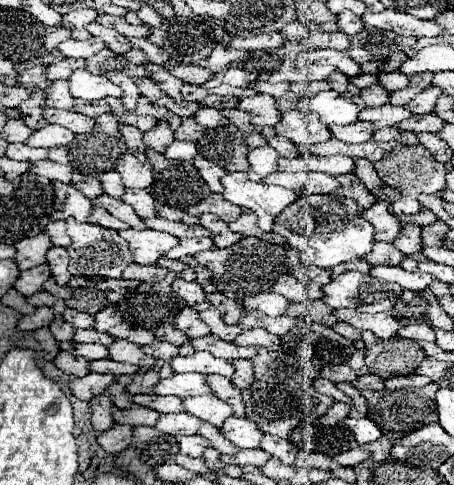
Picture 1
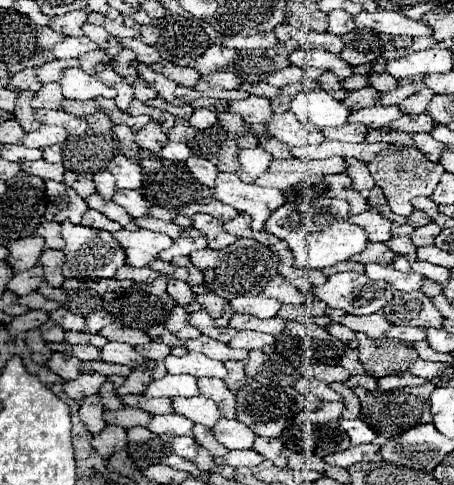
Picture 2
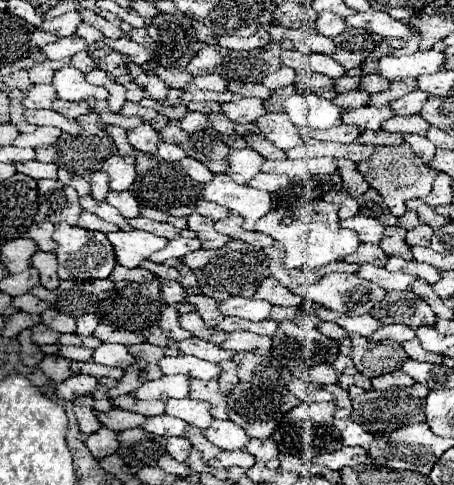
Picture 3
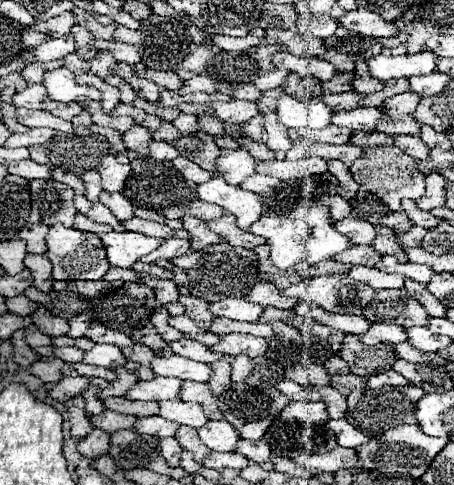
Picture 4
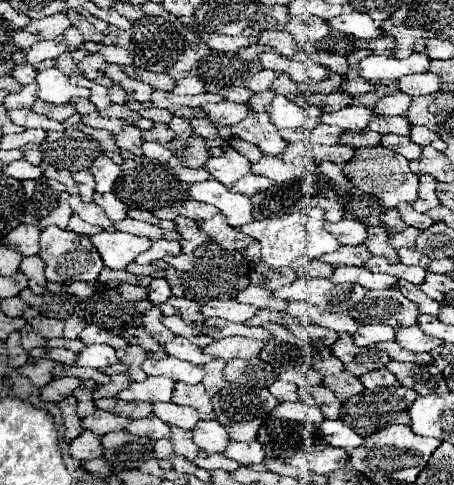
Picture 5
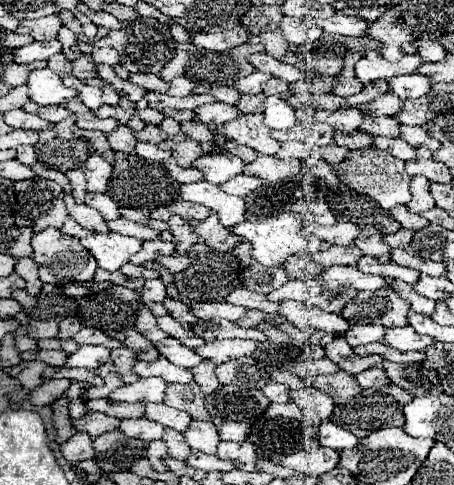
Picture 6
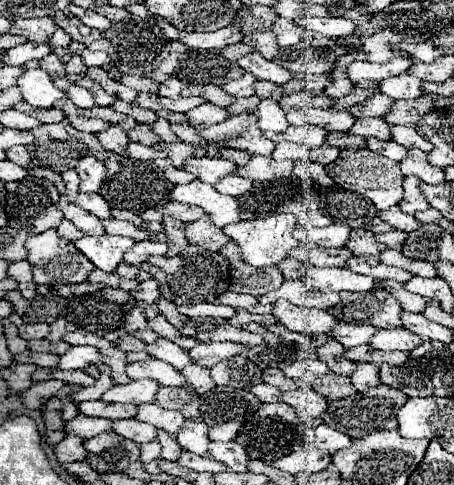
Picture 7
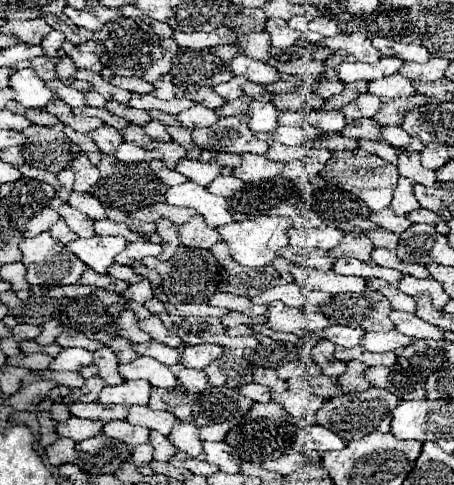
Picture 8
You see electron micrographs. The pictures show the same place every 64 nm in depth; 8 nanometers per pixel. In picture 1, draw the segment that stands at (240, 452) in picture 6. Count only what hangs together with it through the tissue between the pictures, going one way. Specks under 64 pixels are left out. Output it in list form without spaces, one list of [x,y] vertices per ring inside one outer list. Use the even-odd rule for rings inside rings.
[[[264,436],[260,442],[260,448],[266,450],[270,456],[278,458],[282,464],[292,464],[296,460],[296,448],[284,440],[284,438],[276,438],[276,436]]]

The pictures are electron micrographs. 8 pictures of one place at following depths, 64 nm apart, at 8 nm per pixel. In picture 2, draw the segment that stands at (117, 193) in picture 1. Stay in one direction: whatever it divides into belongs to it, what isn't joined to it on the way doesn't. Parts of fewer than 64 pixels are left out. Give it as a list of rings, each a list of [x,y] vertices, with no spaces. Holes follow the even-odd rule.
[[[98,172],[94,174],[94,186],[96,192],[104,198],[104,200],[112,200],[114,192],[116,192],[116,184],[114,184],[114,176],[110,172]]]

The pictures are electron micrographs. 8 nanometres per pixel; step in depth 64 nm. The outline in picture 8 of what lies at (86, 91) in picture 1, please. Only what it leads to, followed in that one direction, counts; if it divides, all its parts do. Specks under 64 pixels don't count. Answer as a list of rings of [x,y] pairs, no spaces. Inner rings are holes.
[[[22,68],[10,74],[10,88],[16,92],[16,102],[26,108],[44,108],[48,100],[56,98],[52,90],[30,68]]]

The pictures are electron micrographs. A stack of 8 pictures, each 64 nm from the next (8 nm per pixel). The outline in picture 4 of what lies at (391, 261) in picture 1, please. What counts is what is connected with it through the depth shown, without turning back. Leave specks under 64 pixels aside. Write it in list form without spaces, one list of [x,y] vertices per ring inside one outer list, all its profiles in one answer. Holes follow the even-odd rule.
[[[350,246],[348,250],[332,256],[332,260],[344,262],[344,264],[360,264],[360,266],[374,266],[374,262],[380,260],[380,254],[372,246]]]

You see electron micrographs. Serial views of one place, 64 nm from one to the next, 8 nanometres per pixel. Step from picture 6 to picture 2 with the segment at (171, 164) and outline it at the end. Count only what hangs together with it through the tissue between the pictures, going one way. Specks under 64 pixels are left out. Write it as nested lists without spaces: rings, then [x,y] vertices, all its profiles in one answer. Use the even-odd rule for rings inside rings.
[[[190,156],[184,164],[188,166],[188,170],[192,172],[192,176],[194,176],[198,182],[202,182],[202,184],[206,184],[206,186],[212,186],[212,184],[214,184],[214,180],[216,180],[216,176],[218,176],[218,170],[216,170],[216,166],[214,166],[212,162],[202,160],[202,158],[196,158],[196,156]]]

